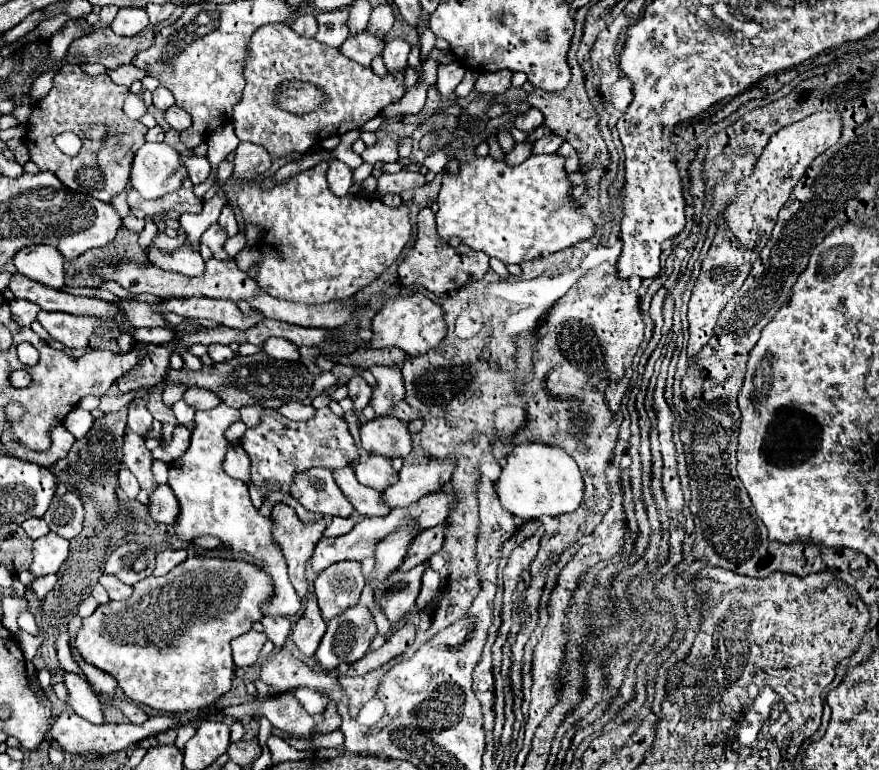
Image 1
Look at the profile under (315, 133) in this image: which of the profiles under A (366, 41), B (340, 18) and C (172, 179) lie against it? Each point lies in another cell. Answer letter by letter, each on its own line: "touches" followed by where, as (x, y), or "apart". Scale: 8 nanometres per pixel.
A: touches (352, 59)
B: touches (325, 43)
C: apart

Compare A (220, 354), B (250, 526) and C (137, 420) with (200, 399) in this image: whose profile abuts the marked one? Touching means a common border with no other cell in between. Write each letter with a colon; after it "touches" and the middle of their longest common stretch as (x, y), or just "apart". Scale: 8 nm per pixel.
A: apart
B: touches (209, 409)
C: apart

